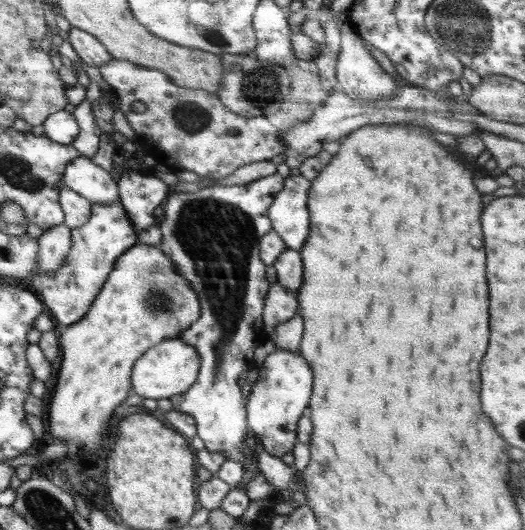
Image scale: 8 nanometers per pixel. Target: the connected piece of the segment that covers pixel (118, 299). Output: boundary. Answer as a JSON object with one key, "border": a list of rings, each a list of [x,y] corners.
{"border":[[[142,242],[131,246],[116,260],[102,290],[92,302],[90,310],[78,321],[60,333],[60,368],[54,380],[57,381],[50,400],[49,426],[54,439],[72,441],[78,439],[81,452],[98,450],[100,439],[106,437],[112,410],[130,392],[130,372],[134,363],[149,348],[179,336],[200,318],[200,299],[190,282],[180,275],[179,268],[160,246]]]}

